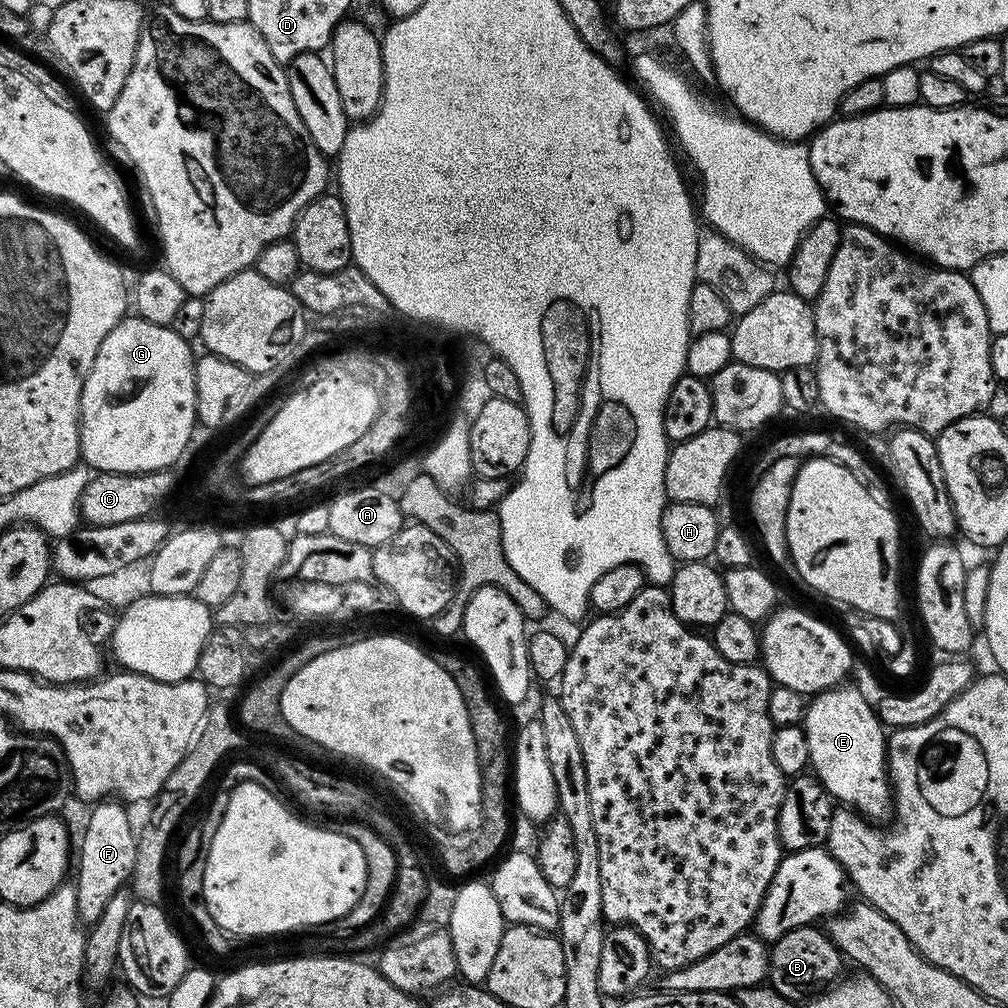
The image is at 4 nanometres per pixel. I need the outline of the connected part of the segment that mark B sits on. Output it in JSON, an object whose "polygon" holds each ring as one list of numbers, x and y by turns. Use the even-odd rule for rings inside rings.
{"polygon":[[807,924,798,930,790,930,790,934,782,934,782,938,771,945,766,980,771,988,782,994,782,998,800,1002,807,992,815,993,839,981,844,964,846,965,846,957,828,937,827,931,823,927]]}

